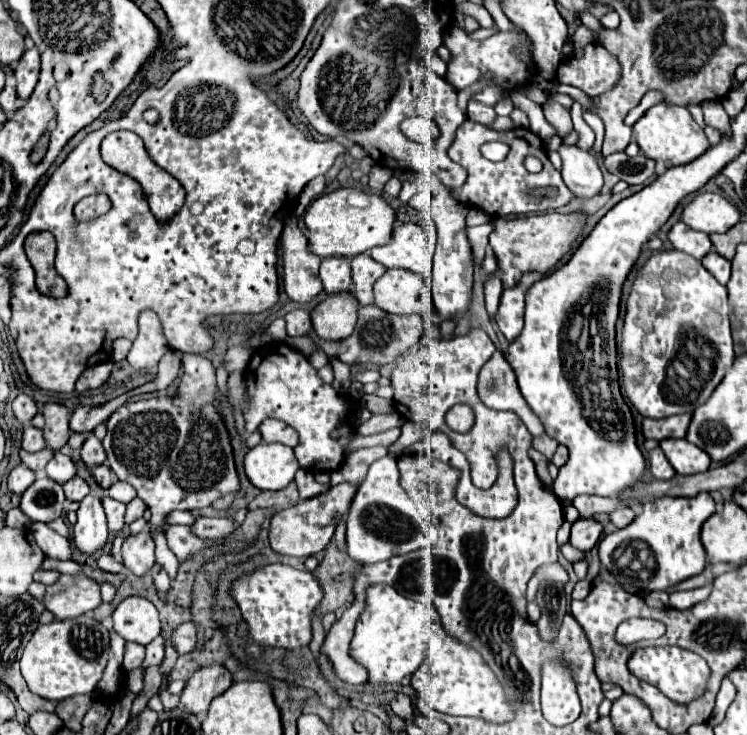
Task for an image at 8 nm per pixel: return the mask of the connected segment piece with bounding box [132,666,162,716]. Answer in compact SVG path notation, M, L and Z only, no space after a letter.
M154 666L154 668L146 668L146 674L144 674L144 690L138 694L138 698L134 700L134 706L132 706L132 716L136 716L138 712L142 712L148 704L148 700L158 692L162 684L162 672L160 672L160 666Z

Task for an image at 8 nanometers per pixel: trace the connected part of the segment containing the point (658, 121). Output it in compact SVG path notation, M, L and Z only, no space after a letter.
M660 102L660 104L652 106L632 126L632 130L634 130L636 144L640 146L642 154L646 154L650 160L662 160L666 164L666 168L682 166L686 162L692 162L710 148L704 130L694 122L690 112L682 106L672 106L672 104L666 104L666 102Z

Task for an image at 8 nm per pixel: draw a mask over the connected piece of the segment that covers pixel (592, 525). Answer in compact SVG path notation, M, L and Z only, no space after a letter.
M584 518L584 520L576 520L572 524L572 534L570 534L570 544L582 552L588 552L596 546L598 538L600 538L602 526L592 520L592 518Z

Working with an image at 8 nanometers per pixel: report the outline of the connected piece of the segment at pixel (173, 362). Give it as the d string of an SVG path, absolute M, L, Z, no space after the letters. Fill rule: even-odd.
M168 350L160 364L158 364L158 376L156 380L148 382L142 386L142 392L134 392L134 396L138 394L146 394L146 392L158 392L158 390L164 390L168 384L172 384L172 380L178 376L180 372L180 358L182 358L182 352L176 352L176 350Z

